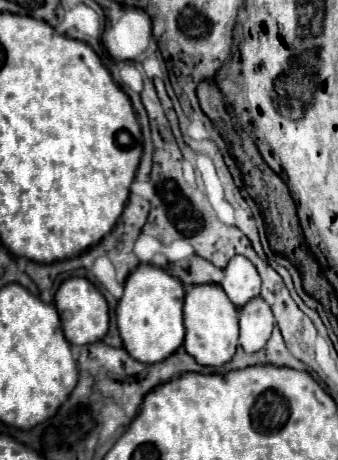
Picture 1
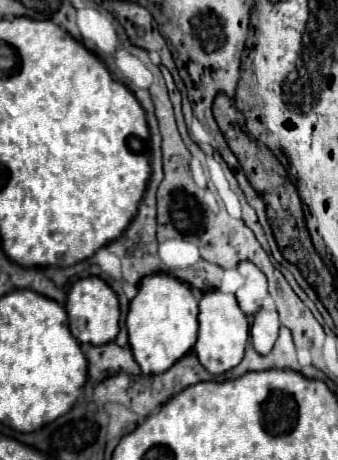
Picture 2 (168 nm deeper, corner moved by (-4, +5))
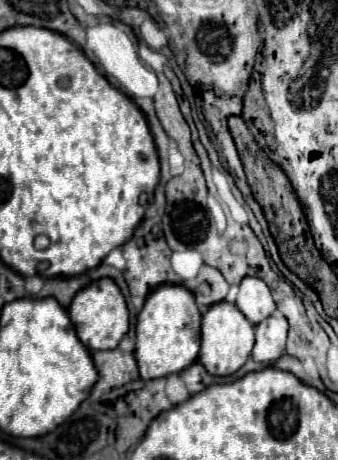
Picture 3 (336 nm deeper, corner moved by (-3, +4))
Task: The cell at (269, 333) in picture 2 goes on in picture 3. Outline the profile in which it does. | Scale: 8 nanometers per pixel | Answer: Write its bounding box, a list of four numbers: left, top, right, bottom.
[253,312,287,362]

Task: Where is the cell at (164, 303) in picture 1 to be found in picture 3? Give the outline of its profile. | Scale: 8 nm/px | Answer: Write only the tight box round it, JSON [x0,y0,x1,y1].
[135,284,201,380]

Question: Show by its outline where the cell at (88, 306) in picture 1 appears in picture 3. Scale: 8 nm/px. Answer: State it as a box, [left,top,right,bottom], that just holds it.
[69,278,129,352]

